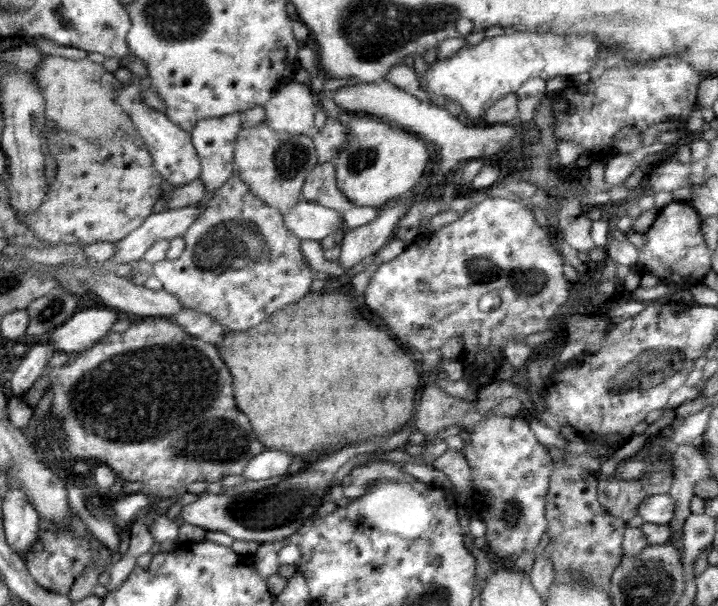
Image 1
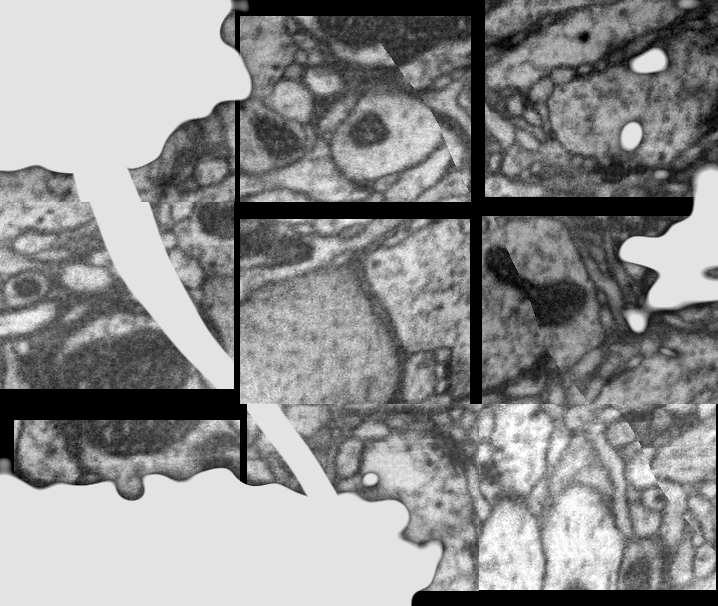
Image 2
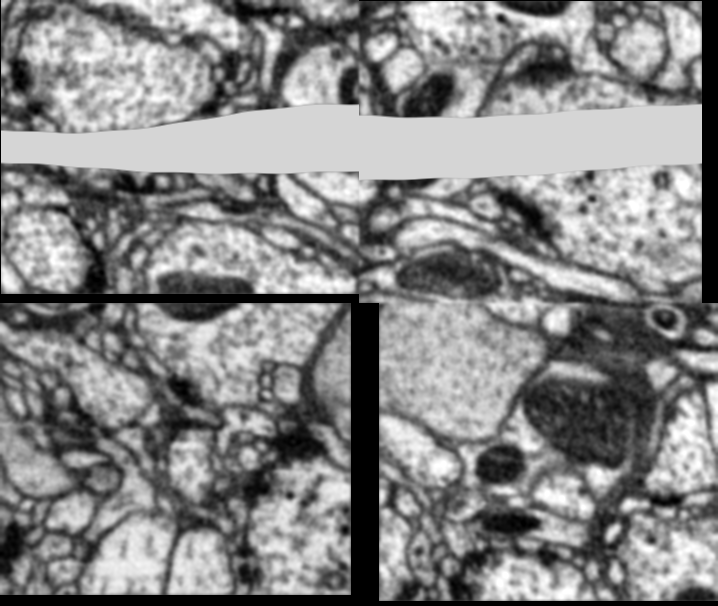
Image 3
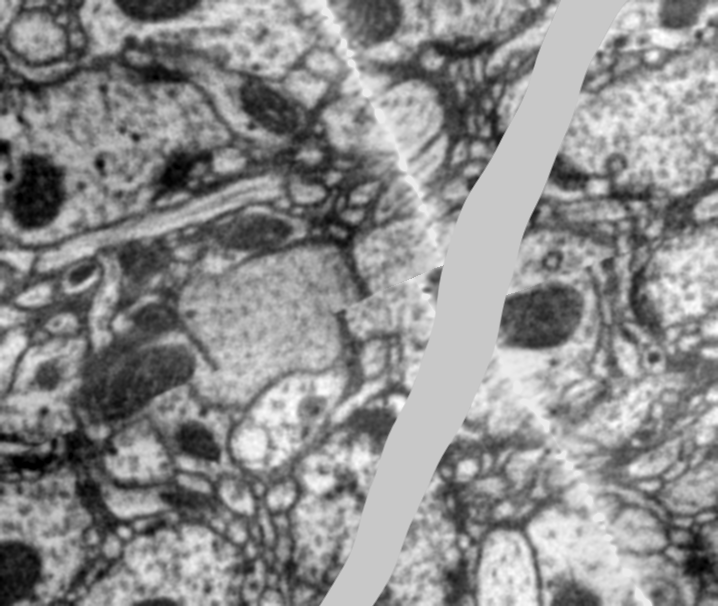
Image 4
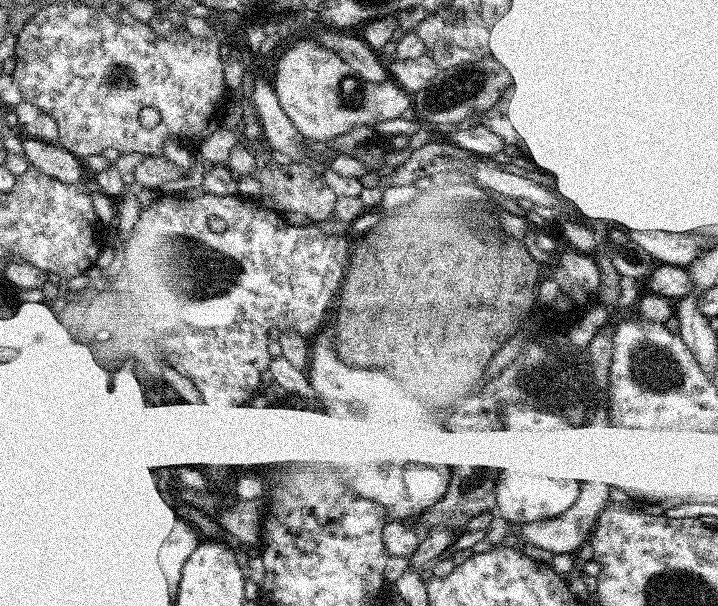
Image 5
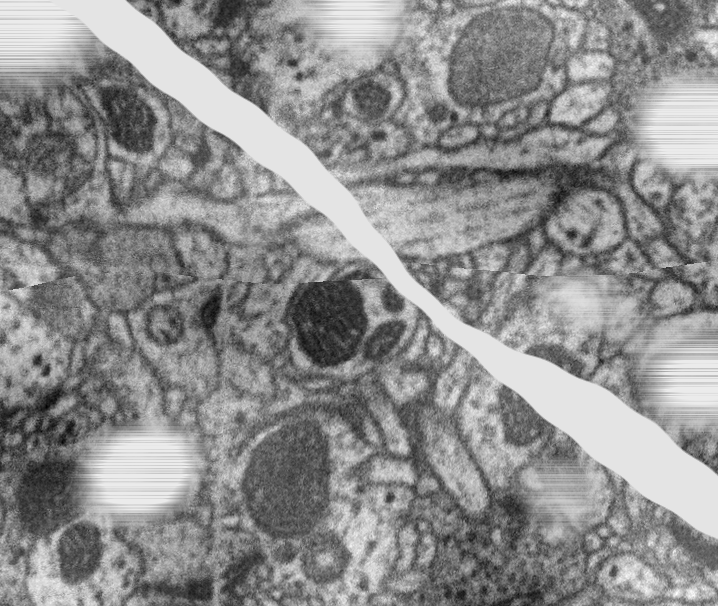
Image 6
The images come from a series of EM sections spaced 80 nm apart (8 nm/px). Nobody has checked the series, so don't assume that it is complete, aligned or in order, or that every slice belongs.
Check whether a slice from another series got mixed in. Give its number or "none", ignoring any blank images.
6

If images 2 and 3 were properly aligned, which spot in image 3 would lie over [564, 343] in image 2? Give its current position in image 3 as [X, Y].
[176, 333]

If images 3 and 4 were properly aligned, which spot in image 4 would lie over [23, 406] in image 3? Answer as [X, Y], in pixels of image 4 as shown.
[699, 433]

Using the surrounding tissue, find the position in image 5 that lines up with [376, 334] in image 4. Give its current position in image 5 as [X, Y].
[293, 334]

